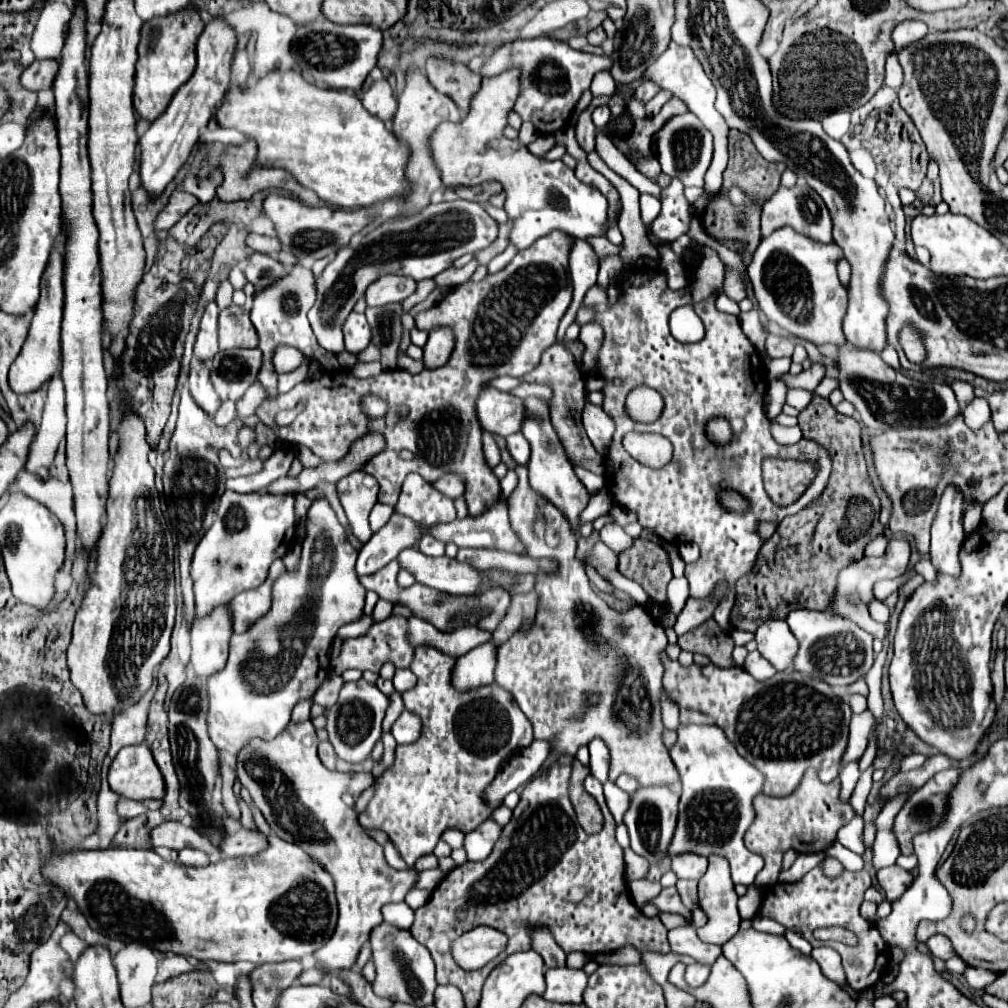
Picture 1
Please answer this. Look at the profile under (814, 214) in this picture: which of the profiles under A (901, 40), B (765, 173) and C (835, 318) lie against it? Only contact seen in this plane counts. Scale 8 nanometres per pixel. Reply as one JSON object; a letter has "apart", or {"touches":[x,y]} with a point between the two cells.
{"A":"apart","B":{"touches":[771,196]},"C":{"touches":[799,233]}}

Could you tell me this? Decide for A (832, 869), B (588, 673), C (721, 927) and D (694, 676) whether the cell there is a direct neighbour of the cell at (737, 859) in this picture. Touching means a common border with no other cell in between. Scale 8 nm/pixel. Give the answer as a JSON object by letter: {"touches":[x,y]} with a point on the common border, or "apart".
{"A":"apart","B":{"touches":[675,765]},"C":{"touches":[728,865]},"D":{"touches":[734,746]}}

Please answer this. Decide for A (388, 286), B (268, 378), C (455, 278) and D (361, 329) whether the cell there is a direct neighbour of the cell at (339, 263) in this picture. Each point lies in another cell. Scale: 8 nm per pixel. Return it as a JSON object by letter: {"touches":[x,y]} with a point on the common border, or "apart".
{"A":{"touches":[389,274]},"B":{"touches":[311,326]},"C":{"touches":[443,270]},"D":{"touches":[342,330]}}

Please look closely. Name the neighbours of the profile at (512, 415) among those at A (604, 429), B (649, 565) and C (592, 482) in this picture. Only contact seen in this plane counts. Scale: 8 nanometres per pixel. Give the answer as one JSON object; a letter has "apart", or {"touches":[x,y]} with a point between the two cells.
{"A":"apart","B":"apart","C":"apart"}

